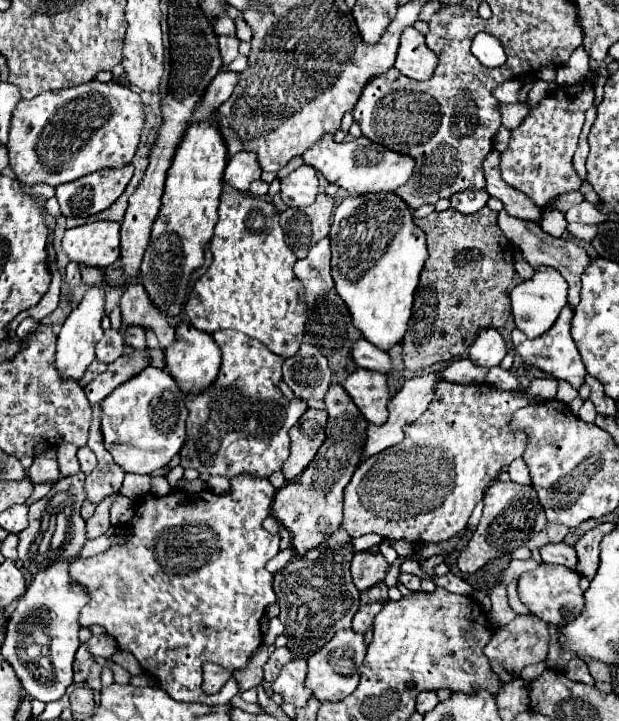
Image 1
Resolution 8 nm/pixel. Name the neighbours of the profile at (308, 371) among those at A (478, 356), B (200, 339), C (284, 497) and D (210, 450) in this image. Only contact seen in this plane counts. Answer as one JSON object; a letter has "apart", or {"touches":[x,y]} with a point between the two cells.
{"A":"apart","B":"apart","C":{"touches":[326,390]},"D":{"touches":[281,369]}}

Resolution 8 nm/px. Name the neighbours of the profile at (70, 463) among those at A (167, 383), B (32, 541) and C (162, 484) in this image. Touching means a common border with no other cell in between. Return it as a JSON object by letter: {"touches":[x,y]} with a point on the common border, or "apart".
{"A":"apart","B":{"touches":[71,476]},"C":"apart"}

